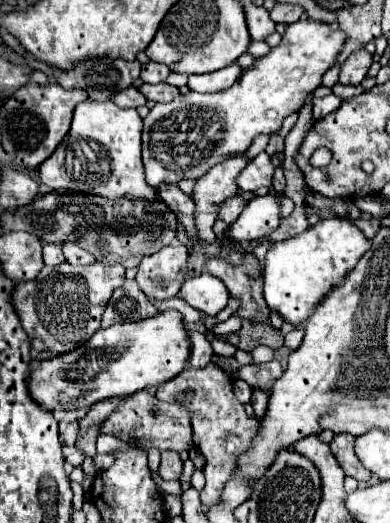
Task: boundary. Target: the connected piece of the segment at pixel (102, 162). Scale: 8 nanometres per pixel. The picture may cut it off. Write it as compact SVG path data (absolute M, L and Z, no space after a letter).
M85 100L75 108L69 134L39 166L39 178L51 190L85 192L105 198L145 198L155 202L157 188L145 182L141 162L143 120L135 108L119 108L111 100Z

